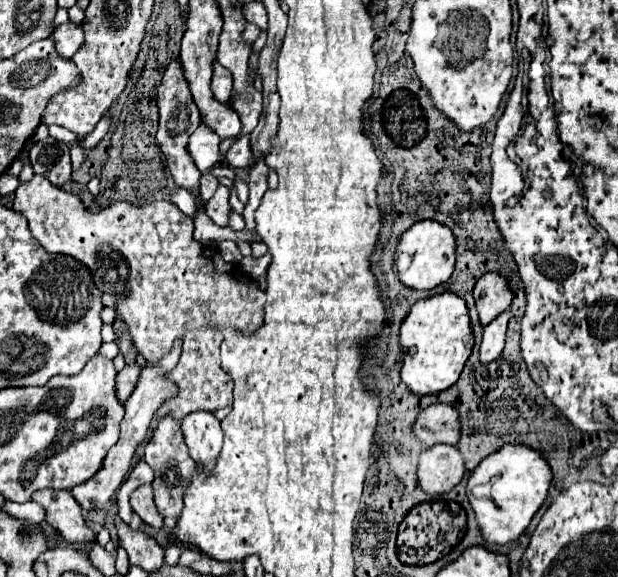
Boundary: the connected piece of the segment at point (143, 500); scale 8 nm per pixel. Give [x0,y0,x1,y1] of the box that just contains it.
[130,484,164,528]

